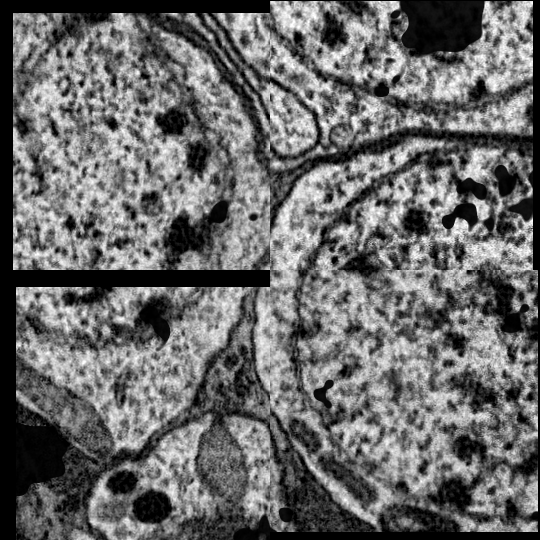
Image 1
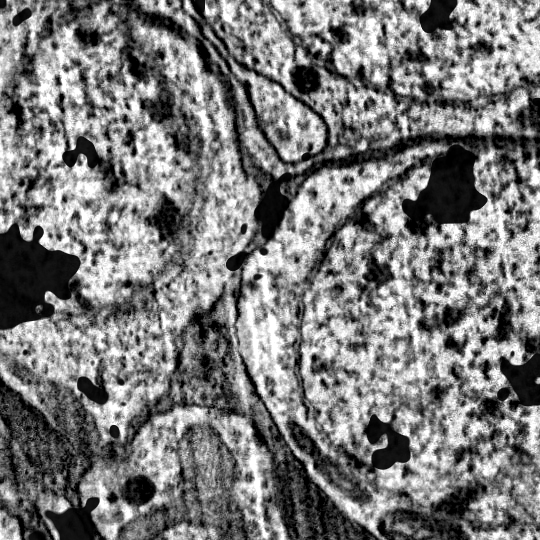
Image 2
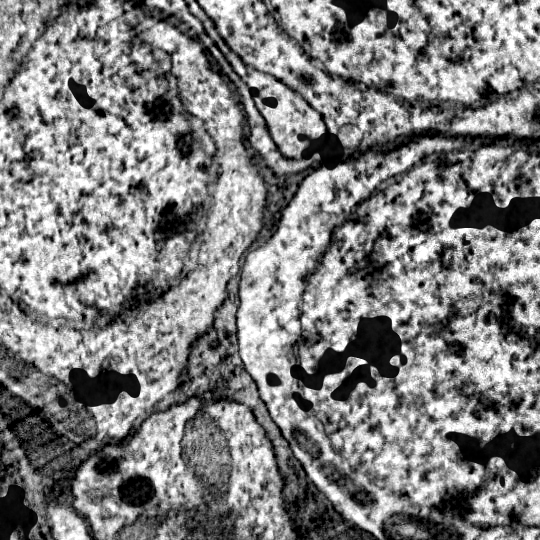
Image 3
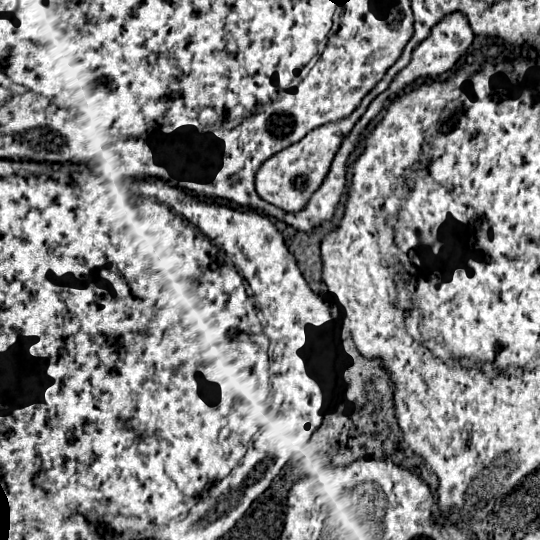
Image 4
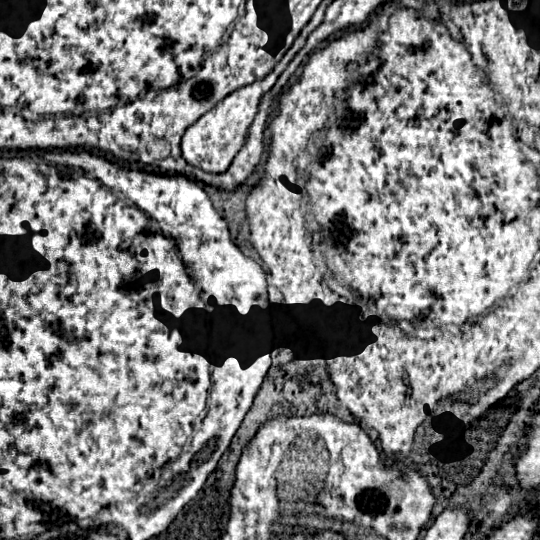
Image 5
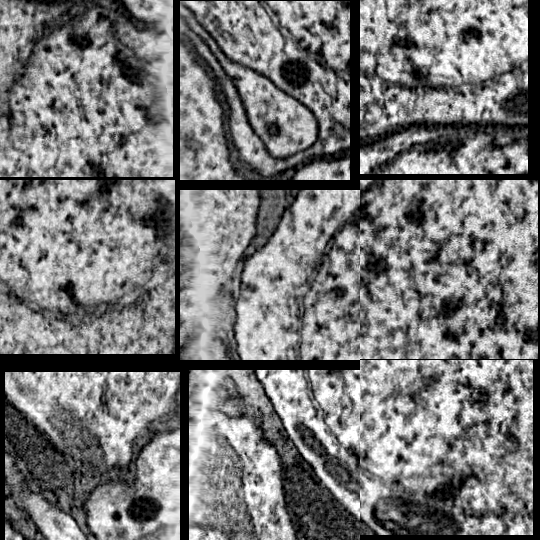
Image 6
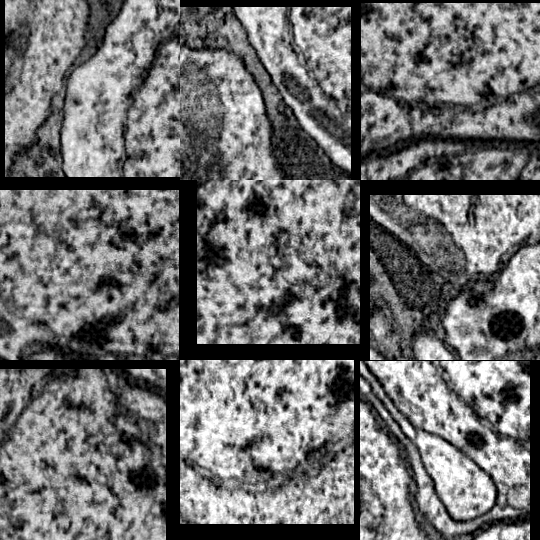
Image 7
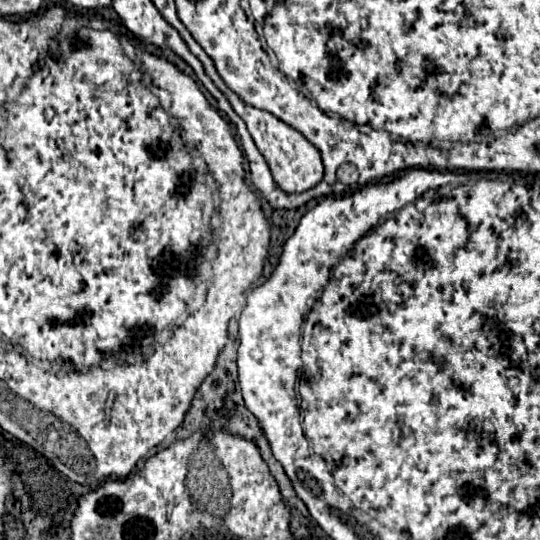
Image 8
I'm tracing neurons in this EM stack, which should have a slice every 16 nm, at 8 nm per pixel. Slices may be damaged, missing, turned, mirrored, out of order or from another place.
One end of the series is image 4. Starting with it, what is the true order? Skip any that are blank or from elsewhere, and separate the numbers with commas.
4, 6, 2, 5, 7, 3, 1, 8

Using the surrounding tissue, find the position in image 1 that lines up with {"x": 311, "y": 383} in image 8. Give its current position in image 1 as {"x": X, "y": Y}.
{"x": 309, "y": 336}

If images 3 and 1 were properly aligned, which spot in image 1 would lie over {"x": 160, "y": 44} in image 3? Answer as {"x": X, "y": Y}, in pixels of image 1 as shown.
{"x": 172, "y": 56}

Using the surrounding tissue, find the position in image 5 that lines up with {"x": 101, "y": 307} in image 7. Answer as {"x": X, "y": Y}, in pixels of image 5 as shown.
{"x": 47, "y": 490}

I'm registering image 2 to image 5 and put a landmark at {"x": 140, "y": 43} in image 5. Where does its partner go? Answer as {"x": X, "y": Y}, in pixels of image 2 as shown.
{"x": 367, "y": 31}

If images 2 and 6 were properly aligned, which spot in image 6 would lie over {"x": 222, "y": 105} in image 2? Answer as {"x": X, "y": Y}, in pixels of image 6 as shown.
{"x": 212, "y": 99}

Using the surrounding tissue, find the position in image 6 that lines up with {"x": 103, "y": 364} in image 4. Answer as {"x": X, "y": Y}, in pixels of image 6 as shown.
{"x": 460, "y": 329}

